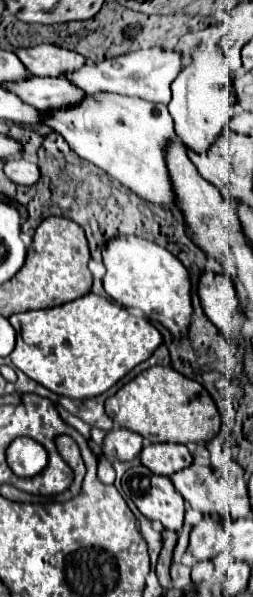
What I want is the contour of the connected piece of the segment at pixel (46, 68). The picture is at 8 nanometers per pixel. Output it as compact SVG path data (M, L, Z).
M50 44L20 48L16 50L16 54L20 54L20 60L24 62L24 66L28 66L28 70L32 70L34 76L64 76L82 68L88 62L78 52Z

